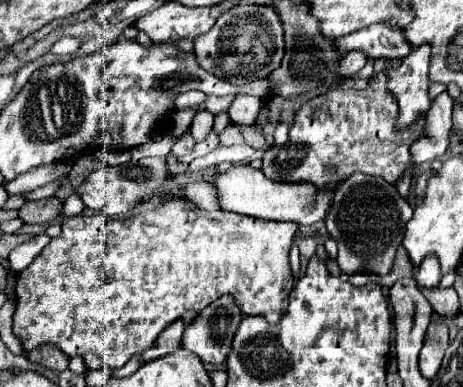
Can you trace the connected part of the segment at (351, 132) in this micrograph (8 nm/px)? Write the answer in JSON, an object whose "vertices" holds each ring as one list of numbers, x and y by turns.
{"vertices":[[385,73,373,75,369,87,363,91,329,89,297,109,289,143,269,147,263,153,261,171,271,181,313,183,321,189,339,183,357,171,395,183,411,165,409,147,423,135,425,125,425,121,421,121,421,125,409,129,409,133,393,133,397,109,395,97,385,89]]}

